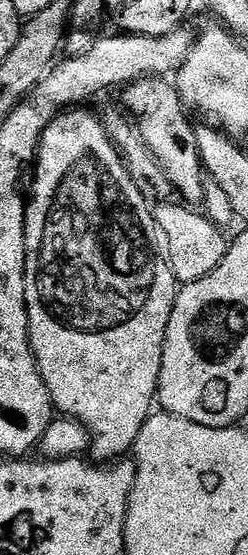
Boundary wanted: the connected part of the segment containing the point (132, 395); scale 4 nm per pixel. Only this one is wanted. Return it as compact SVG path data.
M63 111L54 118L42 136L42 143L38 147L38 156L36 158L36 166L38 170L34 173L34 186L29 186L28 200L26 202L26 310L28 311L28 327L30 328L30 346L34 352L34 358L38 364L40 375L44 379L44 383L48 387L48 395L54 400L55 410L59 414L67 417L73 417L79 421L82 426L90 432L89 456L98 463L113 463L119 459L125 458L127 454L133 450L136 439L140 435L140 431L146 428L146 422L151 420L152 410L156 405L158 395L158 380L160 379L160 367L162 366L162 356L164 355L164 339L168 331L168 319L172 319L172 307L178 298L178 290L180 282L174 277L173 269L170 266L167 254L163 252L160 246L163 244L163 235L158 229L157 221L154 218L155 210L152 205L146 202L146 197L142 194L143 186L134 180L133 175L127 171L126 162L122 159L122 154L115 147L113 139L111 139L107 126L104 121L98 117L93 117L90 113L74 113L78 111Z

